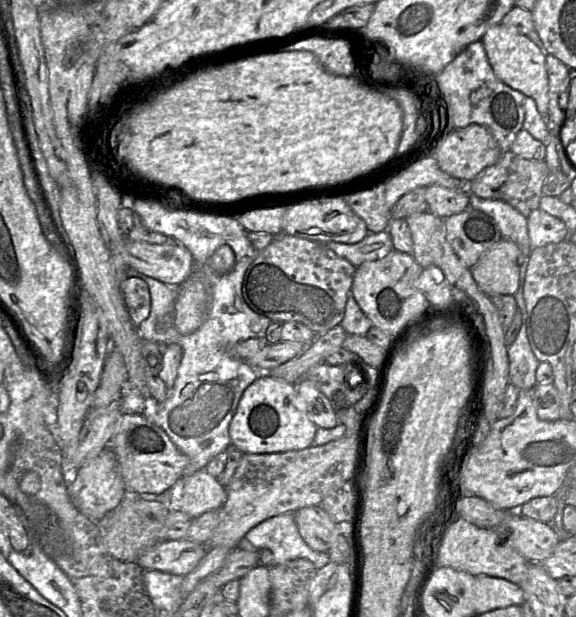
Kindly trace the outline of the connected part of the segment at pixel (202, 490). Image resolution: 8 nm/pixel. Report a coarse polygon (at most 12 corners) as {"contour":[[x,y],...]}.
{"contour":[[205,469],[185,479],[180,510],[220,509],[227,490]]}

